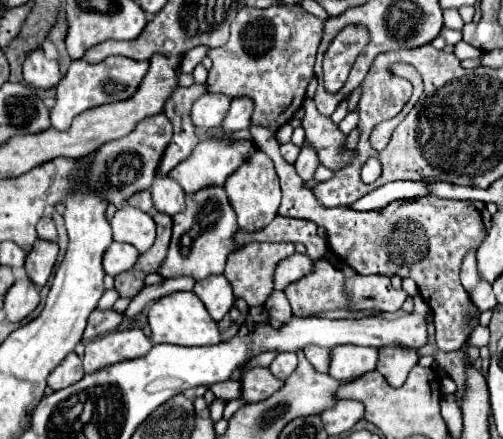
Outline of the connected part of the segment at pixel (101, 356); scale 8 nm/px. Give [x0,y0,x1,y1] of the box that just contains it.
[83,327,153,373]

